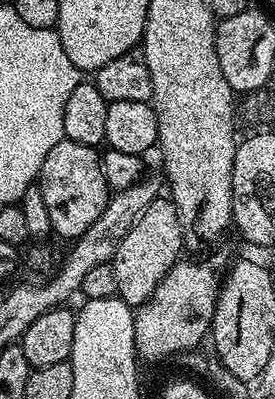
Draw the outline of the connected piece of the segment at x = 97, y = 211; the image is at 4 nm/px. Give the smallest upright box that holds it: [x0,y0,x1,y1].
[38,140,109,239]

